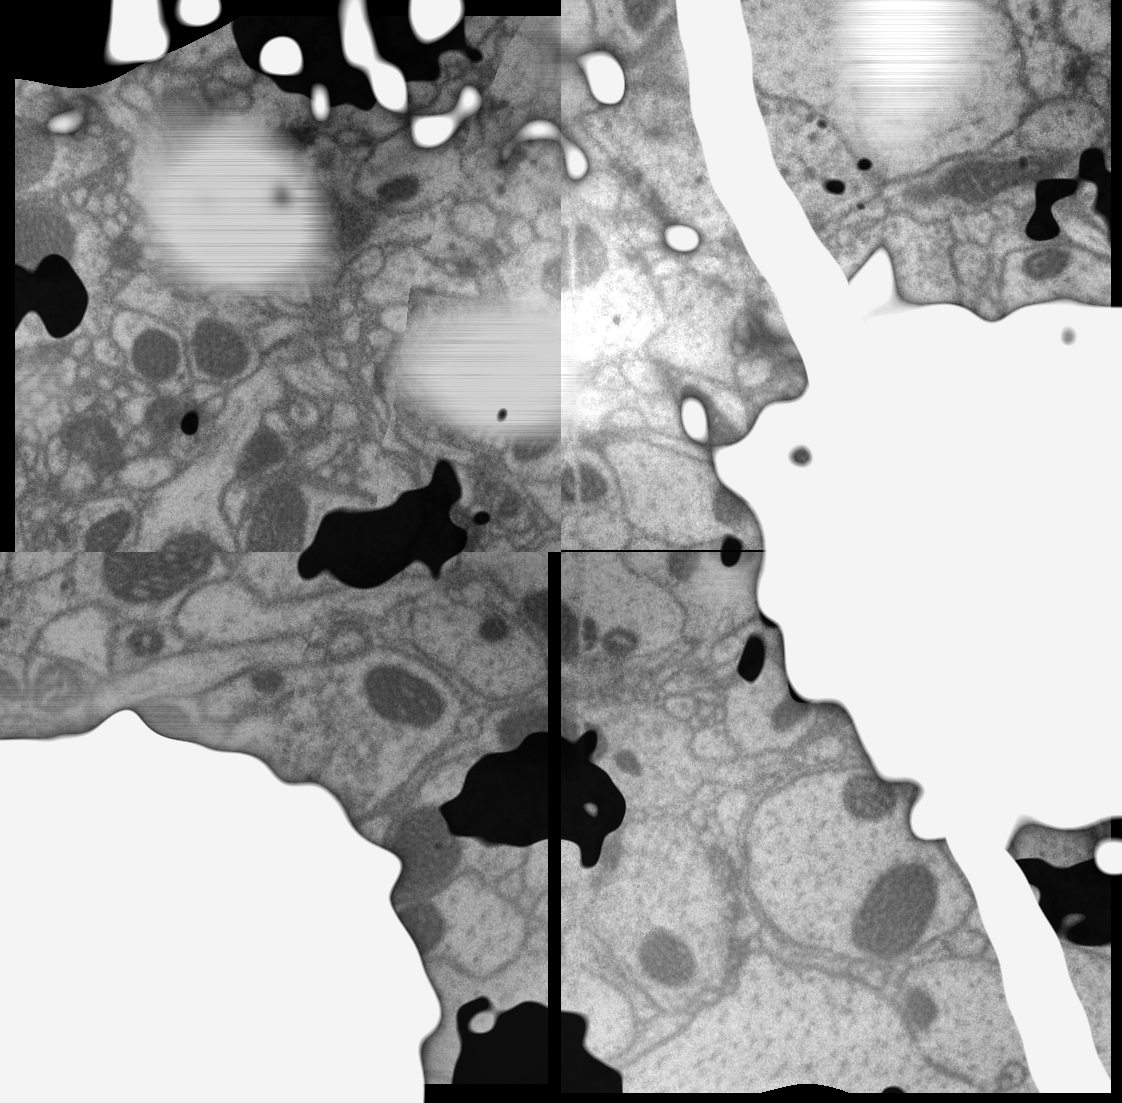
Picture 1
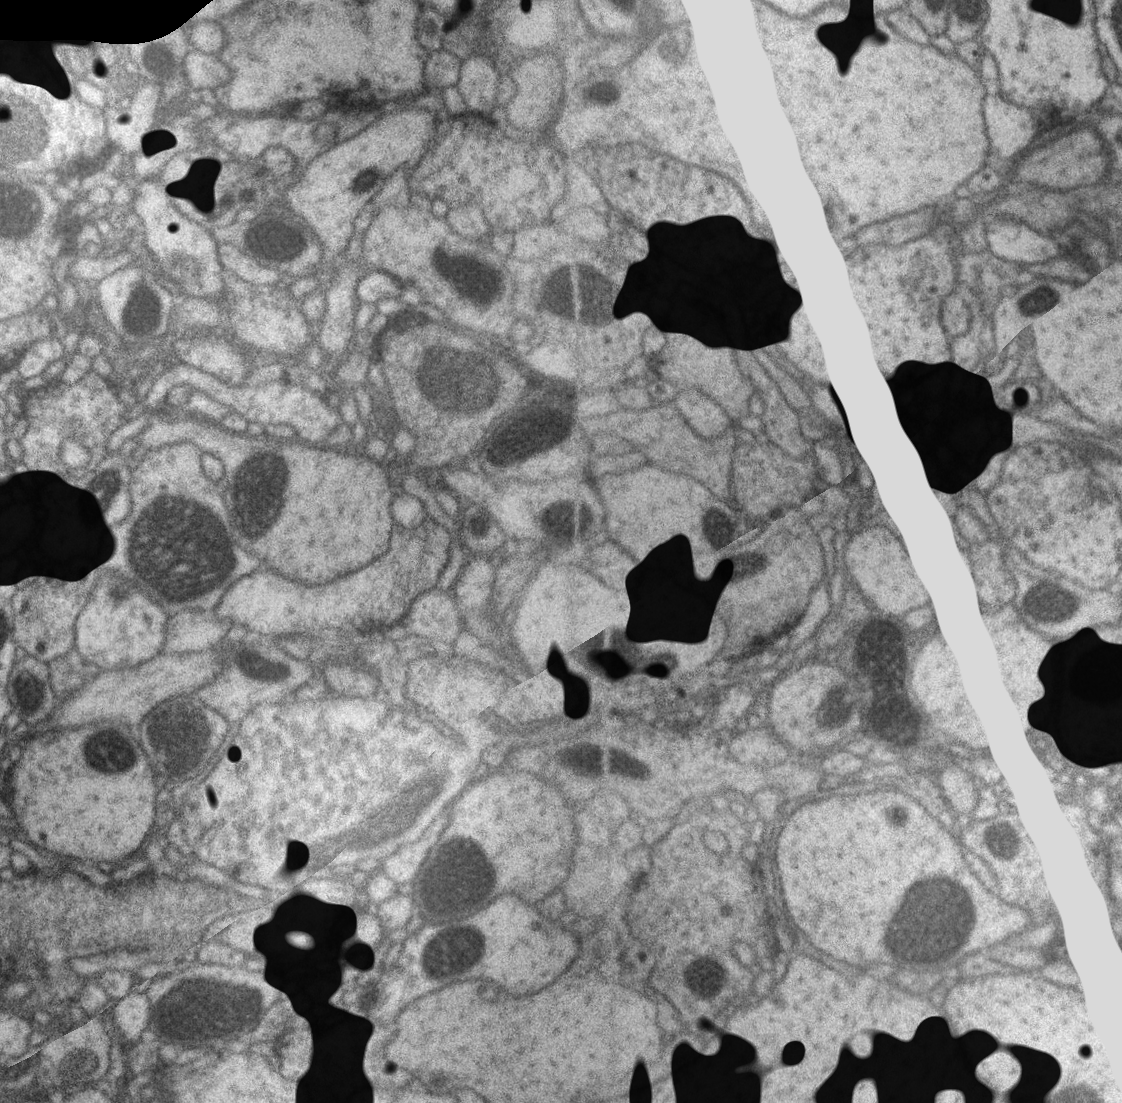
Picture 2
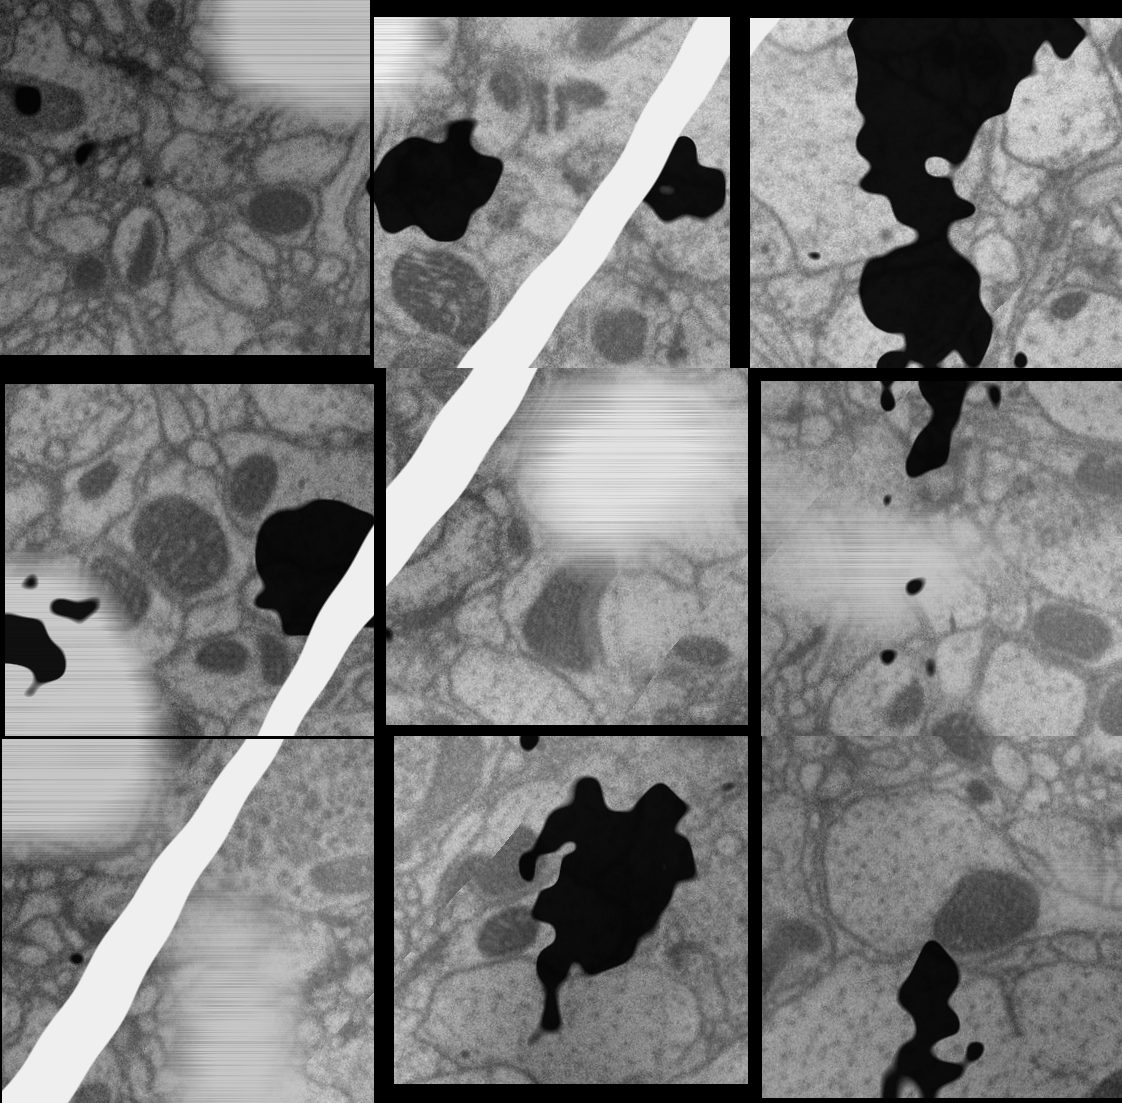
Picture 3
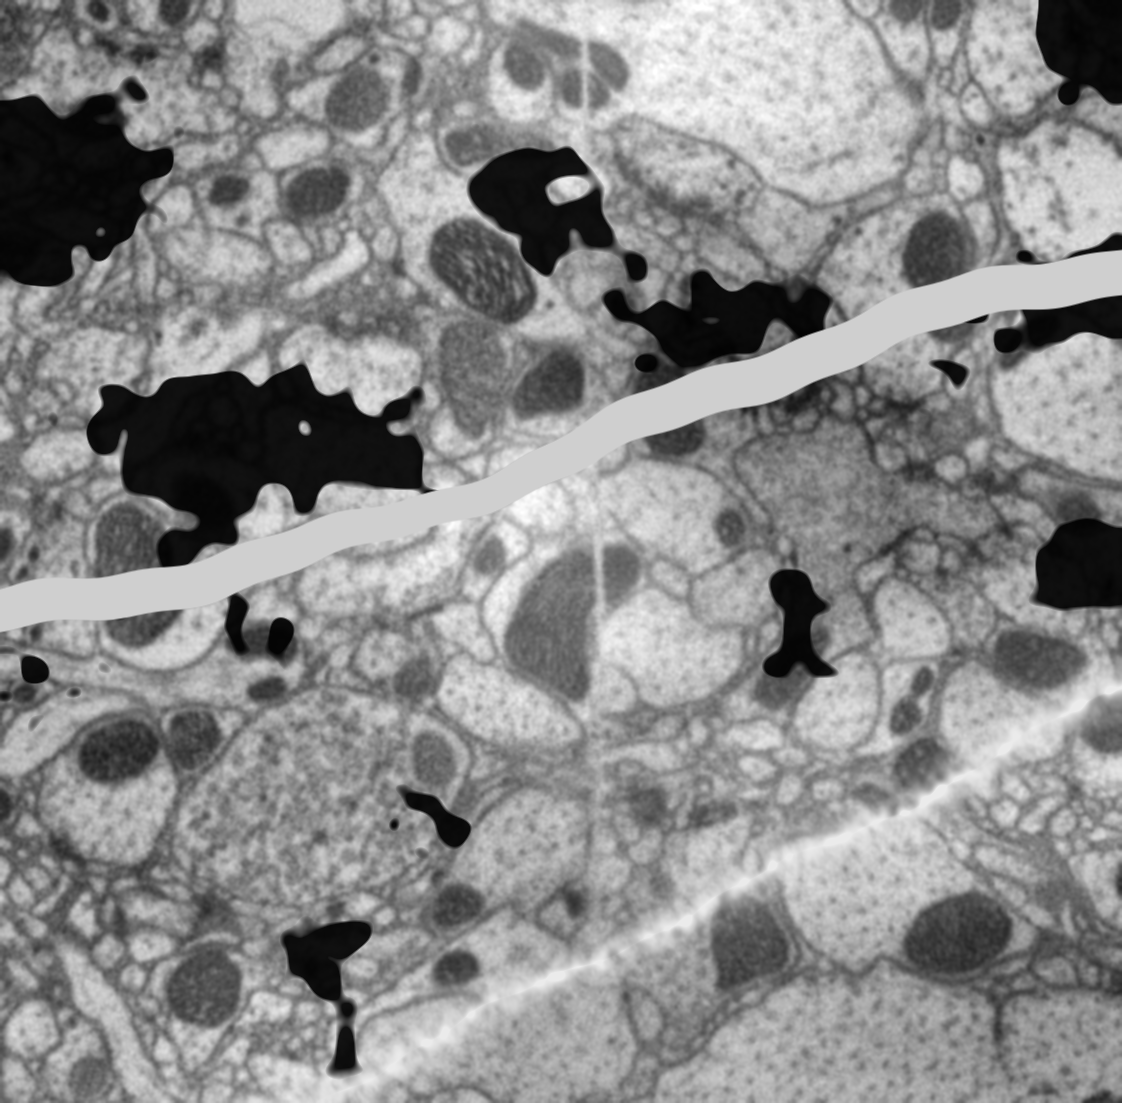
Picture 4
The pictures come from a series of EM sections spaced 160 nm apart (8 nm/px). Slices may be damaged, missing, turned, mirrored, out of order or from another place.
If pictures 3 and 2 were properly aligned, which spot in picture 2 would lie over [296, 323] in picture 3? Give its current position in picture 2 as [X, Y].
[315, 355]

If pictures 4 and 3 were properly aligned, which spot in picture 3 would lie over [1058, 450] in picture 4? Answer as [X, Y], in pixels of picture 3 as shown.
[1096, 418]

